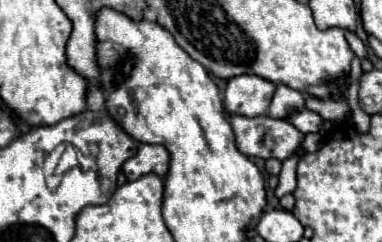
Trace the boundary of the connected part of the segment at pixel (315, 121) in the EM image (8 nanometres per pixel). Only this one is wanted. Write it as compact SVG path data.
M303 109L301 113L293 113L293 117L289 117L289 123L295 125L301 133L317 133L323 125L323 119L317 113Z

